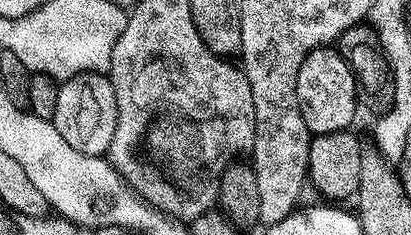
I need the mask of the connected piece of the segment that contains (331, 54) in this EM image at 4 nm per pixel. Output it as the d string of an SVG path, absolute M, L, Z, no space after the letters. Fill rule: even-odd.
M332 45L320 46L308 54L299 68L297 99L310 135L330 134L352 127L353 117L357 114L357 102L359 106L359 87L340 49Z

